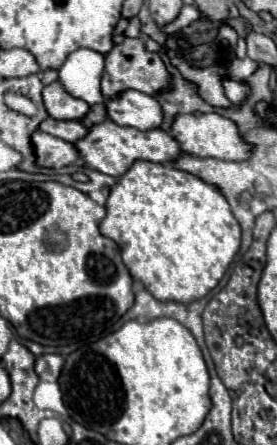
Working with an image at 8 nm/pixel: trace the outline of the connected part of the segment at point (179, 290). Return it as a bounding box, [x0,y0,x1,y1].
[99,160,241,302]

